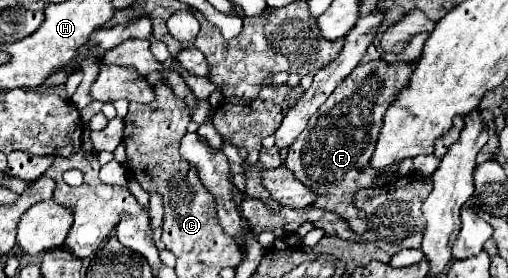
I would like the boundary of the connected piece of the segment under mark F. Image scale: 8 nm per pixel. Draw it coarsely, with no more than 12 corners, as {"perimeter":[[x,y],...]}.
{"perimeter":[[409,62],[359,64],[309,118],[285,166],[357,236],[353,194]]}

